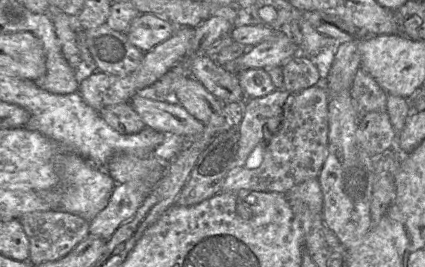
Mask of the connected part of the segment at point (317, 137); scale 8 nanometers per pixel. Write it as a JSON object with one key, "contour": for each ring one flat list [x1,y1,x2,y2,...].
{"contour":[[322,83,297,92,283,89,266,96,247,98,243,117,237,126,239,146,235,162,227,173,220,192,242,189,286,194,293,186,318,177,328,147,328,94]]}

